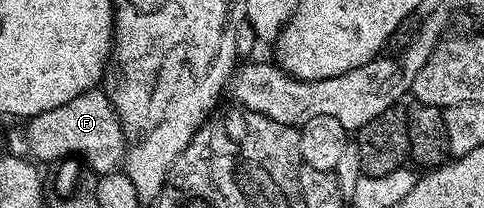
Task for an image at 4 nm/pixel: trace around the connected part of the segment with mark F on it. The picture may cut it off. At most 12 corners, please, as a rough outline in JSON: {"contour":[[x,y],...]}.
{"contour":[[102,88],[30,118],[40,162],[78,155],[99,175],[129,142]]}

